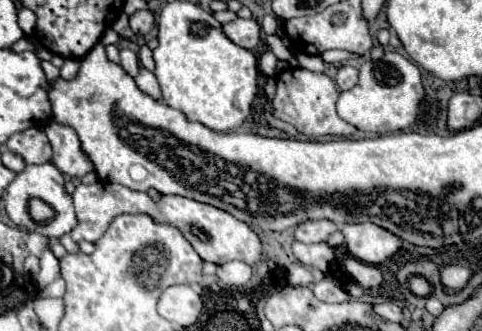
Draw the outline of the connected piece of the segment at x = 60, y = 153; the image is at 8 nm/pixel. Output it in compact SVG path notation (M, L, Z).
M50 121L46 125L46 135L50 139L50 145L54 149L52 163L66 175L70 177L82 177L90 171L94 171L94 163L90 157L84 153L80 139L76 131L68 125Z

